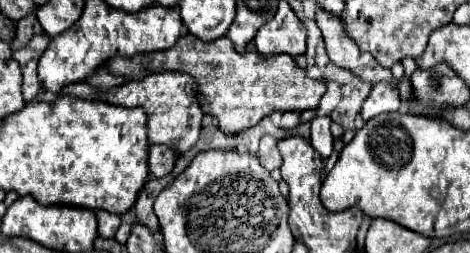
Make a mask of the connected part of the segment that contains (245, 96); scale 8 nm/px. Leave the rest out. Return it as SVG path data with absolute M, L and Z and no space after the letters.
M184 35L168 51L140 53L134 57L114 57L108 61L108 69L126 81L134 81L160 71L184 71L192 75L202 93L202 109L218 121L222 133L240 133L254 127L262 117L274 111L316 109L320 97L326 93L322 79L310 79L304 69L296 65L290 55L260 55L260 51L236 53L228 37L216 41L200 41L194 35Z

